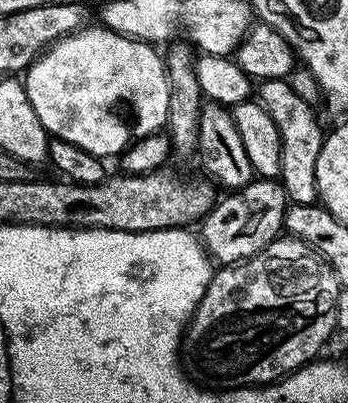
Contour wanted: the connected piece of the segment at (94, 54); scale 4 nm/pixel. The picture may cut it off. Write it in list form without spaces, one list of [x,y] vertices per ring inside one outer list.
[[[84,26],[72,36],[62,36],[42,52],[25,73],[25,87],[48,137],[64,140],[93,156],[115,158],[134,141],[156,135],[166,125],[169,114],[167,66],[164,57],[160,53],[158,56],[155,53],[158,51],[144,40],[134,40],[102,26],[91,27]]]

